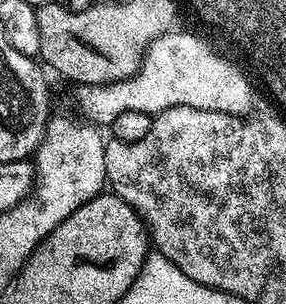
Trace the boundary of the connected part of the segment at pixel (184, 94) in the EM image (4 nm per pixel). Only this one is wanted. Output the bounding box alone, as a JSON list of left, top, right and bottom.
[76,28,254,128]

